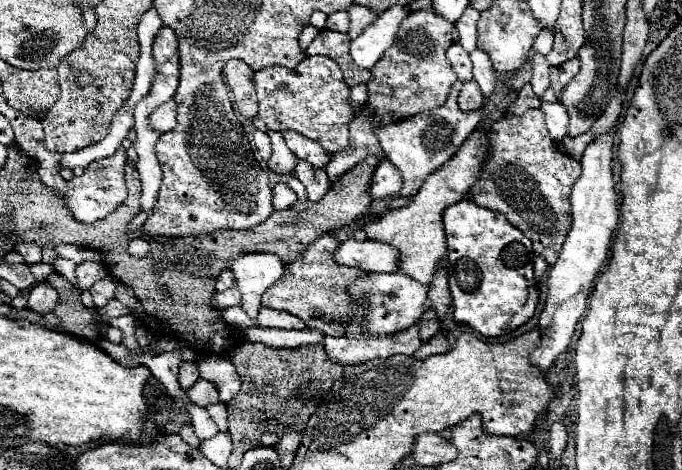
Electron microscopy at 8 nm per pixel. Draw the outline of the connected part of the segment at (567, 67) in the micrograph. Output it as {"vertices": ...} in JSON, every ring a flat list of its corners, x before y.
{"vertices":[[577,58,569,60,567,64,561,64,559,66,559,84,561,86,567,86,575,78,577,72,579,72,579,60]]}

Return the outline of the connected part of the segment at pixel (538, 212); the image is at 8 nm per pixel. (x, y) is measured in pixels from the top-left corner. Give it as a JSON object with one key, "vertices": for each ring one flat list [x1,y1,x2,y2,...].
{"vertices":[[527,110,523,116,501,116,491,122,487,136,491,148,477,182,469,190,469,198,479,206,503,214,533,242,535,254,555,264,571,226,569,194,571,184,579,178,579,162,561,152,551,140,541,110]]}

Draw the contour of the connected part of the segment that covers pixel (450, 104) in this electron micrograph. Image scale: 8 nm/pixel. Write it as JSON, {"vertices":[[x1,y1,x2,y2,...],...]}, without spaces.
{"vertices":[[457,80,451,88,451,94,449,94,445,106,441,106,441,108,409,116,401,122,387,124,387,126,381,126,379,122,375,124,375,134,383,146,387,160,391,164,395,164,395,168,403,176,403,188,399,192,401,196,415,196,417,190,421,188,421,184,425,182,427,174,435,172,435,168,441,168,461,148,461,144,467,140,467,136,475,130,475,126,481,118,481,110,475,110,471,114,463,114,459,110,457,94,461,92,461,88,463,88,463,82]]}

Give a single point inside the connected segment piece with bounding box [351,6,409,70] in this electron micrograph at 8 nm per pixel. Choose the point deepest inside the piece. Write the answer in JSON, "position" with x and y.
{"position":[366,49]}

